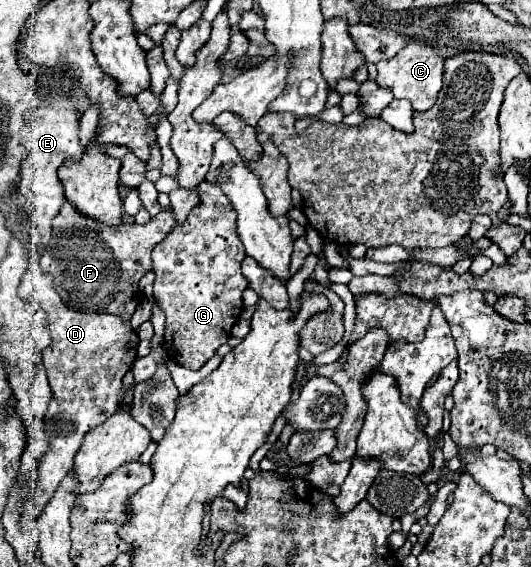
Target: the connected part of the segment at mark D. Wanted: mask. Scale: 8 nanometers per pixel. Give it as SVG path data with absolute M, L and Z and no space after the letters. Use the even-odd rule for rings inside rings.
M30 260L24 276L18 294L24 300L38 302L44 308L52 336L52 344L42 352L42 360L56 400L50 402L44 416L44 432L50 446L42 456L40 478L34 490L34 494L44 498L46 504L74 464L74 454L78 452L78 446L82 446L82 438L118 410L124 388L122 378L132 368L140 338L130 330L128 322L122 322L122 318L114 314L88 314L70 310L56 294L50 274L42 270L38 260ZM24 276L30 278L24 282Z

